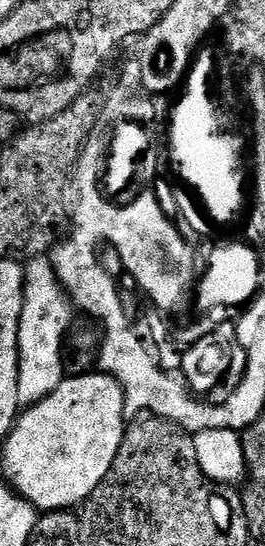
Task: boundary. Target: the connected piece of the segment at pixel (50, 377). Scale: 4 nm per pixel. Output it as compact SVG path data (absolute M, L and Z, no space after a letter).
M31 257L24 270L22 318L19 319L18 398L21 405L37 404L66 379L62 366L62 342L73 319L73 305L53 270L51 257Z

